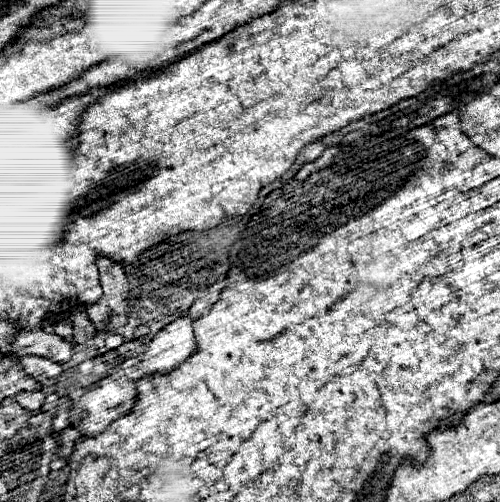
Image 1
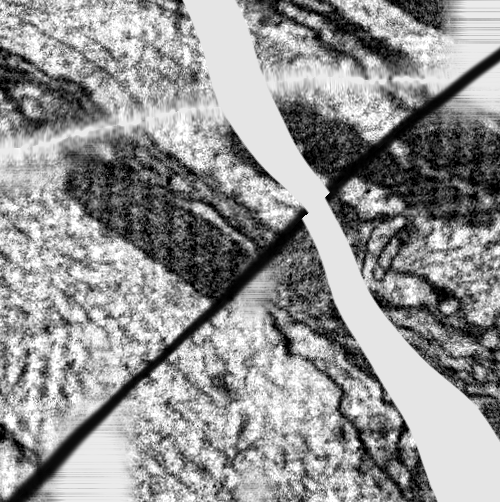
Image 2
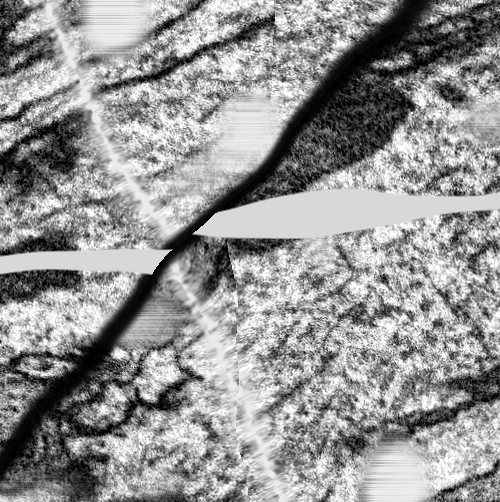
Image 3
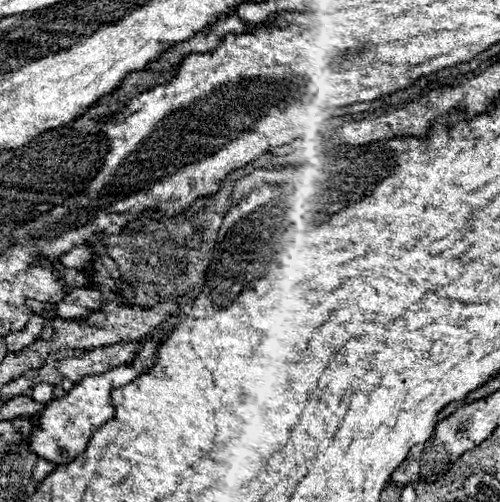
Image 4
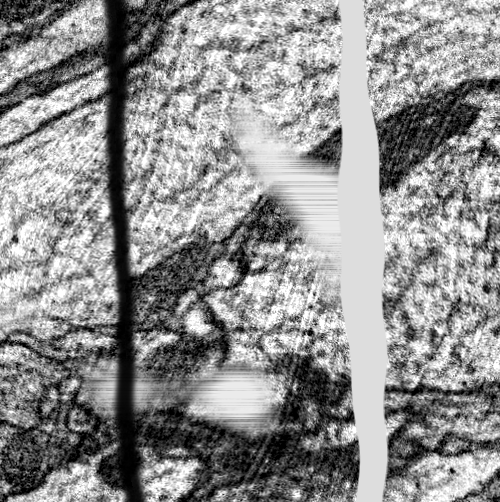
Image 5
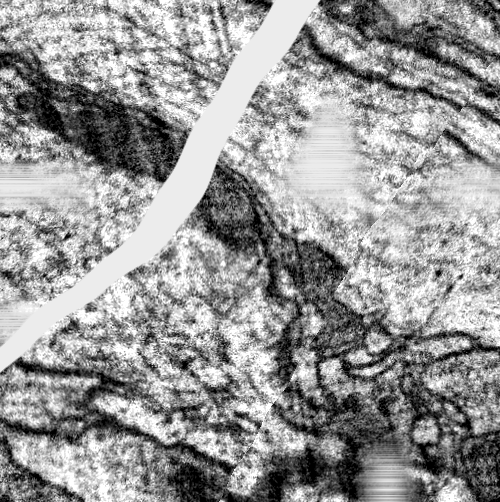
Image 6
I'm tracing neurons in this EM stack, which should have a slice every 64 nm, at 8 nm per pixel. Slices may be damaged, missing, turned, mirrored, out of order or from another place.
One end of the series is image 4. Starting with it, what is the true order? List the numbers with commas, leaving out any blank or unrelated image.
4, 2, 1, 3, 6, 5

